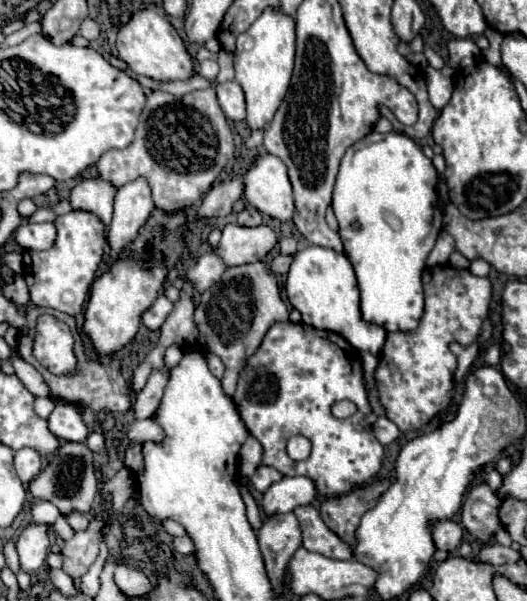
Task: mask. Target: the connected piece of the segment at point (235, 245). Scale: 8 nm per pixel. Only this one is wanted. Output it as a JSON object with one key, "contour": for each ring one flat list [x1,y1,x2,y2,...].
{"contour":[[235,223,225,225,219,245,213,249,227,267,261,261,275,247,277,235,271,227,239,227]]}

